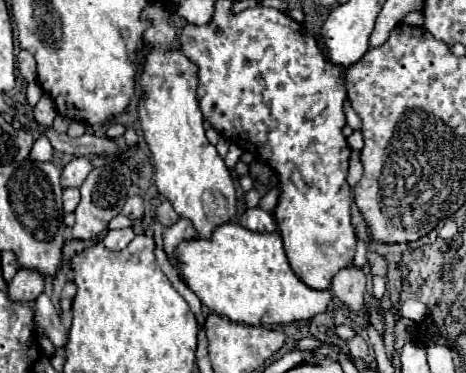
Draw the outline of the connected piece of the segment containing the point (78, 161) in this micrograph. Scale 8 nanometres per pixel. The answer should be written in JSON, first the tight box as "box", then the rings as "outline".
{"box":[62,157,92,187],"outline":[[[76,157],[72,159],[64,169],[62,169],[62,187],[80,187],[86,179],[86,175],[92,171],[92,163],[86,157]]]}

